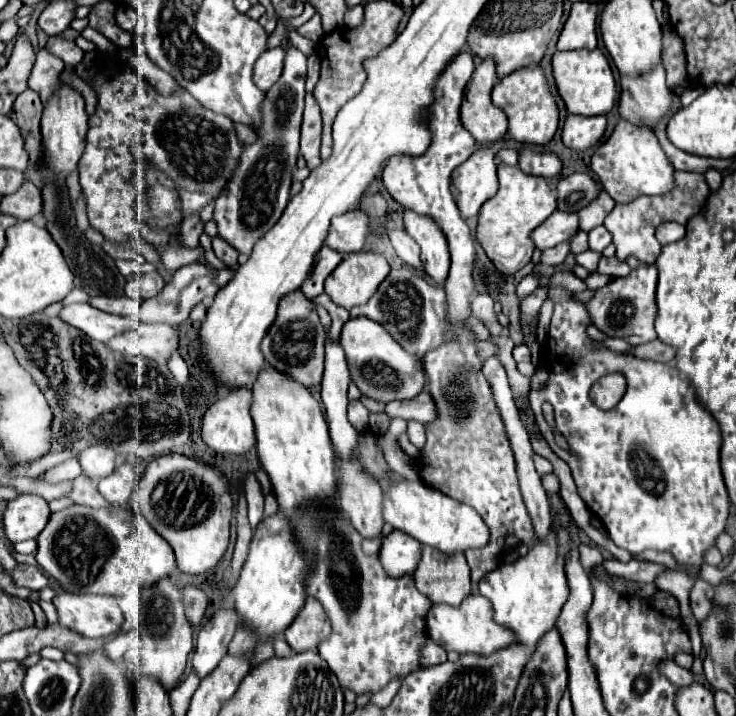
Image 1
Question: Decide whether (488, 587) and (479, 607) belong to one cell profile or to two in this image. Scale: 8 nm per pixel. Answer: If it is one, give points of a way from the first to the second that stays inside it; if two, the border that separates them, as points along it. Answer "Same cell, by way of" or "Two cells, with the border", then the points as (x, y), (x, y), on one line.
Two cells, with the border (477, 591), (491, 602), (493, 621), (497, 625), (506, 627), (511, 631), (515, 636), (516, 642)

